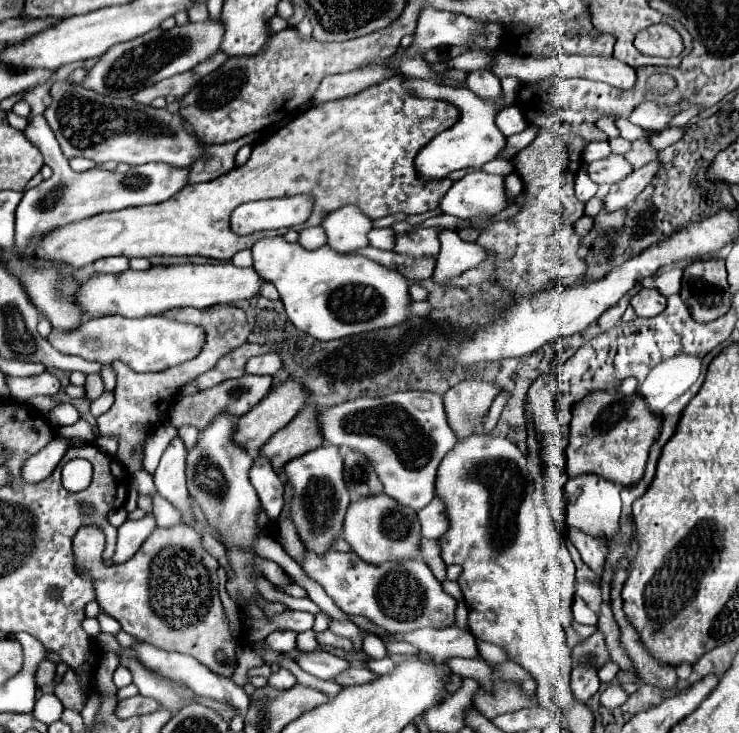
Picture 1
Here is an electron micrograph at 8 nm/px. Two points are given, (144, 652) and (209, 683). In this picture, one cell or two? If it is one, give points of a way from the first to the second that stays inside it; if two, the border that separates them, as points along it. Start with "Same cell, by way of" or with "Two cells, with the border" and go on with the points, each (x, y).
Same cell, by way of (177, 663)

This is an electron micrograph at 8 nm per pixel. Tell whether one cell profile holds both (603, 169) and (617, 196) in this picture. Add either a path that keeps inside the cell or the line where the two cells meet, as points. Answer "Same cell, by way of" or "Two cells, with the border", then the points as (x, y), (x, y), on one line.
Two cells, with the border (611, 185), (616, 184), (617, 182), (621, 182), (621, 180), (624, 180)

